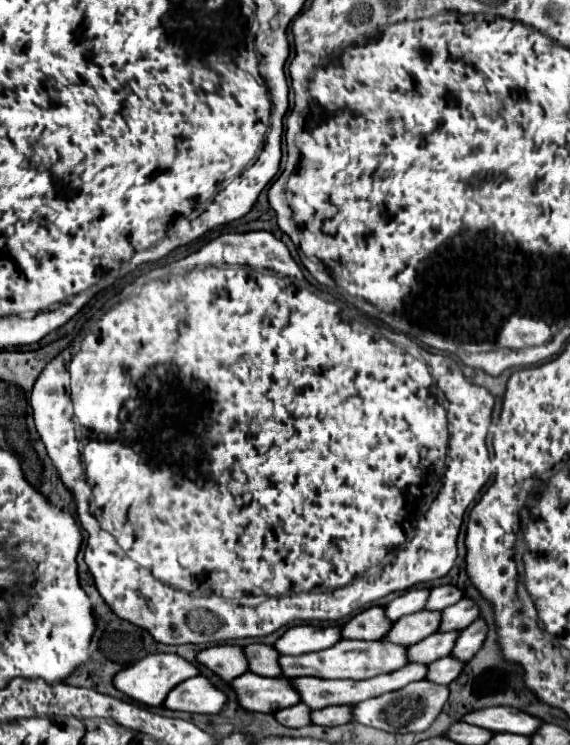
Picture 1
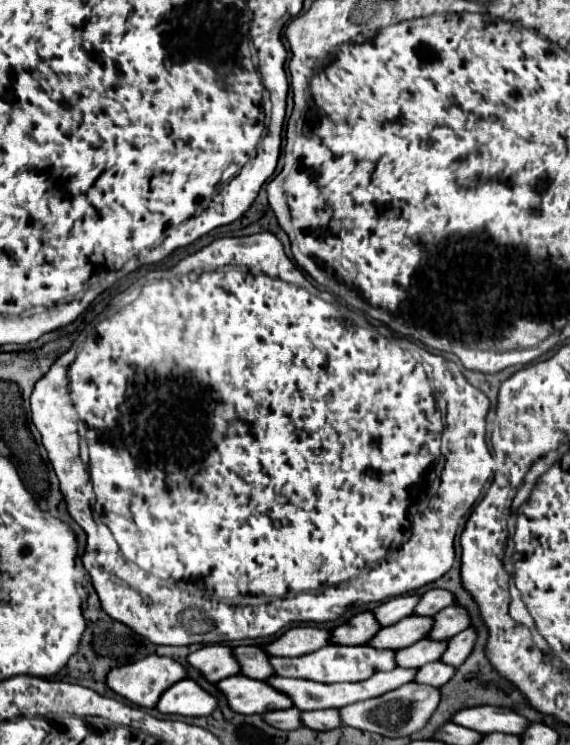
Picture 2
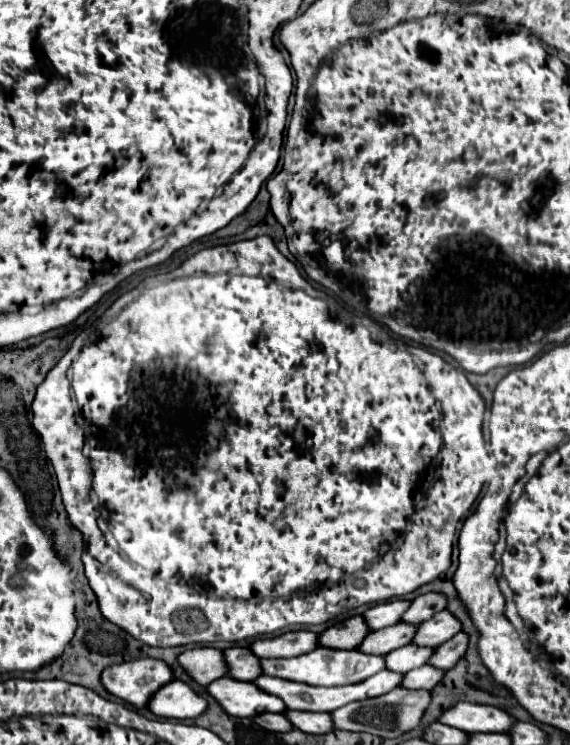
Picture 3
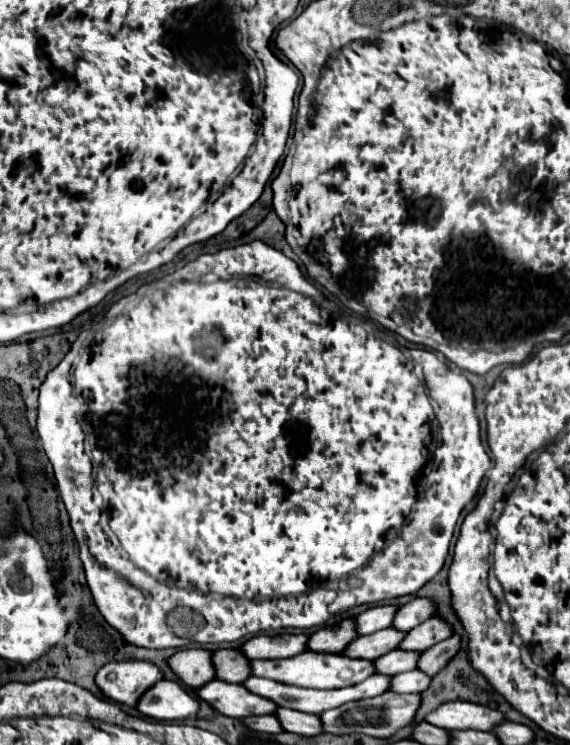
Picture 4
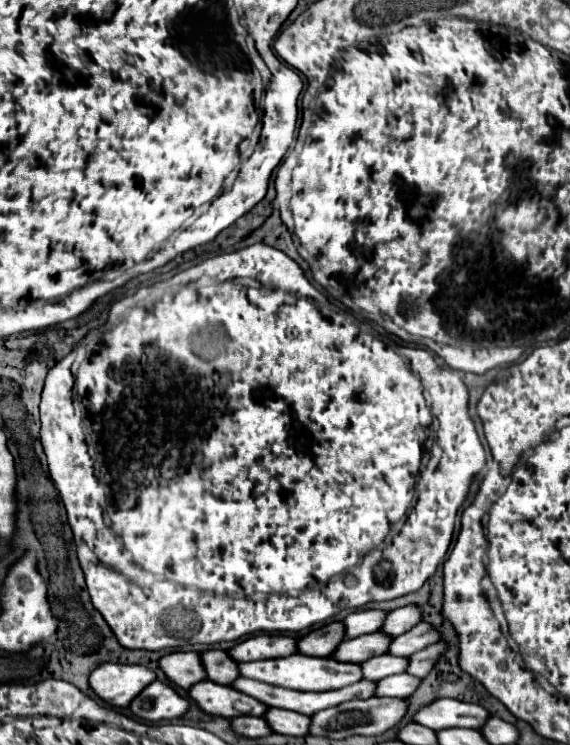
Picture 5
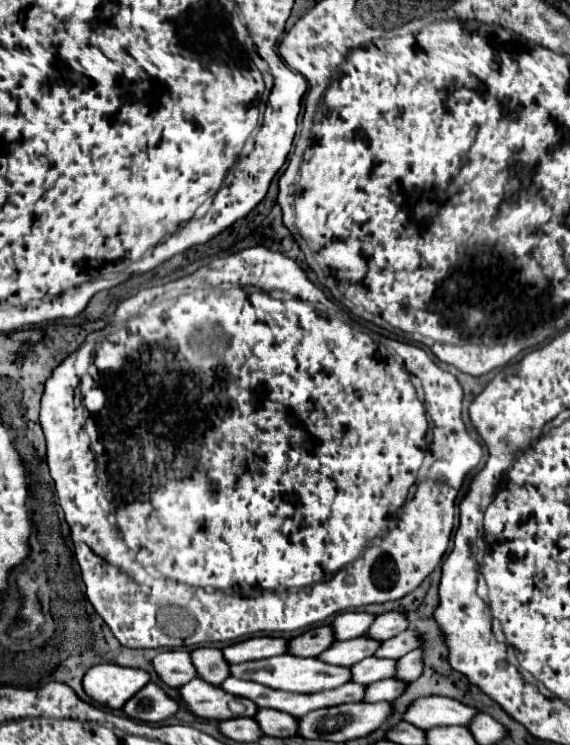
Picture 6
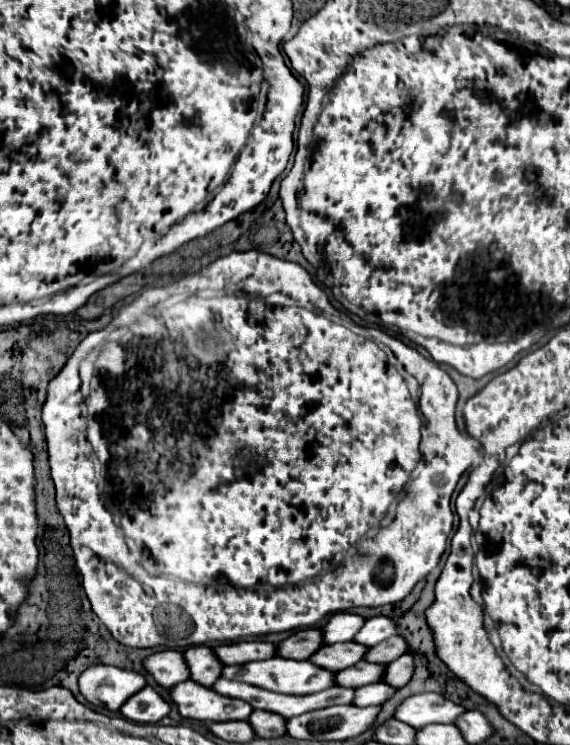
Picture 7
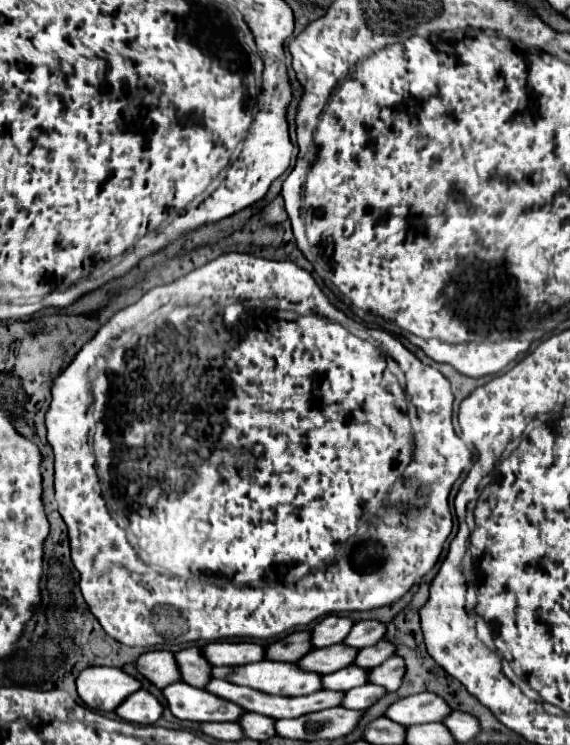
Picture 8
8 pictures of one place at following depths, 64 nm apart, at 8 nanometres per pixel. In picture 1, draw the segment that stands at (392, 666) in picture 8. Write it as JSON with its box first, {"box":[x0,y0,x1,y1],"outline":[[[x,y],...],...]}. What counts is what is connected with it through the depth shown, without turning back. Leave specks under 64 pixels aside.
{"box":[452,618,488,662],"outline":[[[478,618],[476,622],[472,622],[468,628],[460,632],[452,656],[456,656],[462,662],[468,662],[480,650],[480,644],[484,644],[486,634],[488,634],[488,624],[484,618]]]}

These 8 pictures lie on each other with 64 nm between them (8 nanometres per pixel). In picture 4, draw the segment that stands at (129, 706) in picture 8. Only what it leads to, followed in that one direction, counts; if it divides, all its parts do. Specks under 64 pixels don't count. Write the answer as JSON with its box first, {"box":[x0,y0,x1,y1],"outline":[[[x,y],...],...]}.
{"box":[138,680,200,720],"outline":[[[160,680],[138,702],[138,710],[154,720],[184,720],[194,716],[200,700],[190,696],[178,682]]]}

